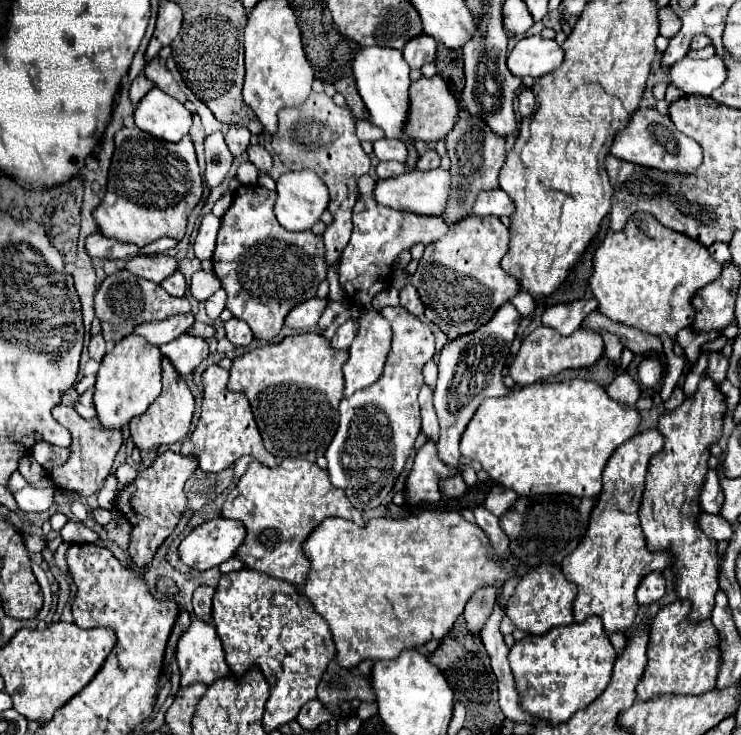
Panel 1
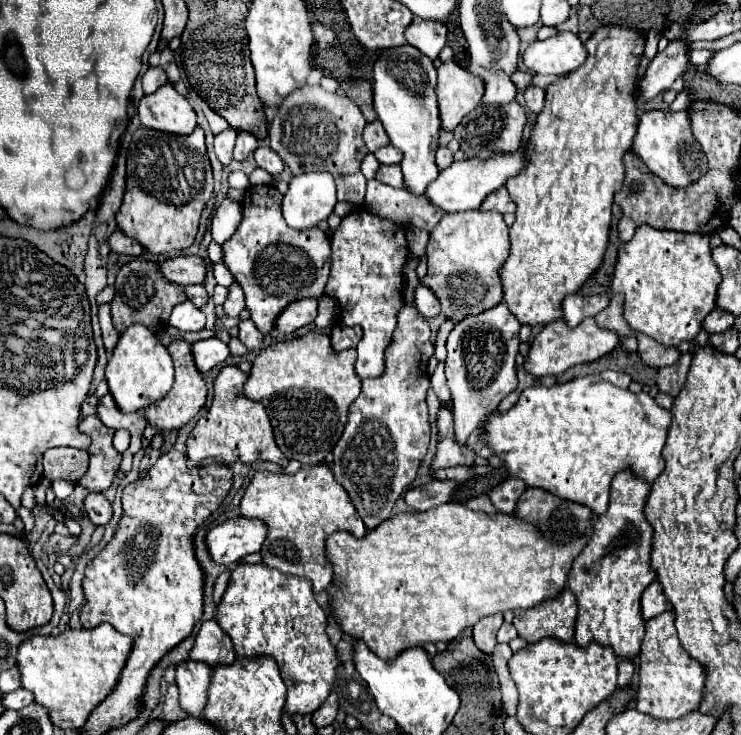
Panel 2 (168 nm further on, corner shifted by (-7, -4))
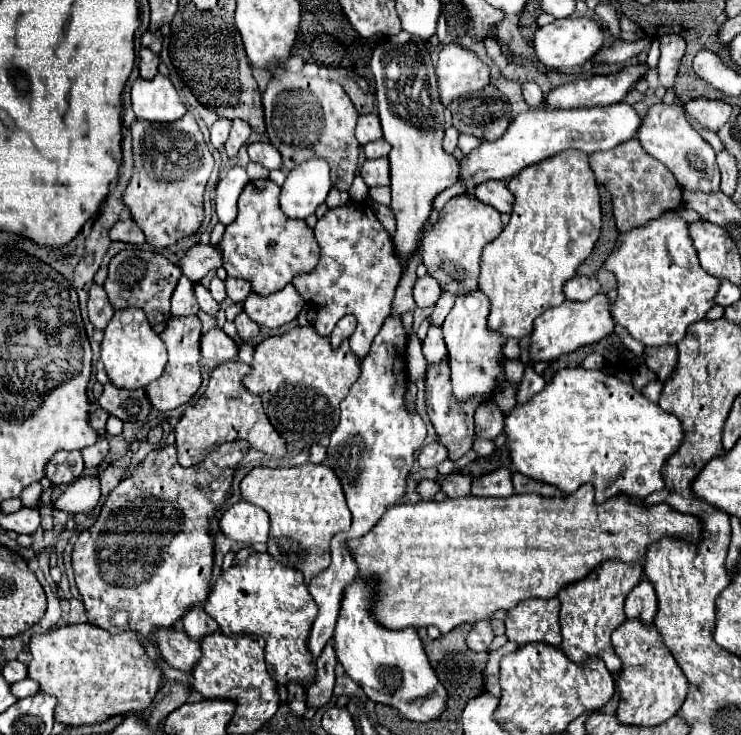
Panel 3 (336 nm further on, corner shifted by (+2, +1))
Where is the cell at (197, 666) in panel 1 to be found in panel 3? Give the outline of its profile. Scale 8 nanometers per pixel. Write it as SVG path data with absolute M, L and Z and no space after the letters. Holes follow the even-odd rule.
M201 605L191 607L191 609L181 617L181 623L183 623L185 633L187 633L191 639L195 639L195 641L199 641L199 639L203 639L205 635L215 633L215 631L219 629L217 621L215 621L213 617L209 617L209 615L203 611Z

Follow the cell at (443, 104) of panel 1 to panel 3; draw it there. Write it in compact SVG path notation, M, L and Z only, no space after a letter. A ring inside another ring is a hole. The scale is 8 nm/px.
M451 43L439 53L437 79L441 101L447 107L455 97L481 91L483 85L489 85L491 73L473 51Z

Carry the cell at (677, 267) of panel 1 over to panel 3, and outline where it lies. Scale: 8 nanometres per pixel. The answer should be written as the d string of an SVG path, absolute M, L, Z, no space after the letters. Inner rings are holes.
M667 211L665 215L651 219L645 227L637 227L629 233L617 237L617 245L605 261L605 267L617 277L617 299L611 303L611 315L615 323L623 325L629 335L645 345L673 345L685 337L687 327L693 321L699 321L707 315L707 311L715 305L713 299L717 295L719 279L709 275L697 259L697 251L691 243L687 223L675 213Z

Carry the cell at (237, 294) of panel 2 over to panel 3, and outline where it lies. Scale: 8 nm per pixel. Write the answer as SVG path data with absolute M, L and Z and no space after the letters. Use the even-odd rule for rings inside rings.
M227 277L227 297L235 303L243 303L247 299L247 295L253 291L251 283L245 281L245 279L233 279L233 277Z

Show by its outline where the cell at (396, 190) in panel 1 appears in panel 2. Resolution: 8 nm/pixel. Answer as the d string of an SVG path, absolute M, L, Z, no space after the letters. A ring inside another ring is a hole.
M524 146L514 154L498 154L490 160L456 160L438 174L438 178L426 188L424 194L426 194L428 202L444 214L478 210L482 200L490 192L502 188L510 176L516 176L522 170L522 166L524 166L522 156L524 156Z

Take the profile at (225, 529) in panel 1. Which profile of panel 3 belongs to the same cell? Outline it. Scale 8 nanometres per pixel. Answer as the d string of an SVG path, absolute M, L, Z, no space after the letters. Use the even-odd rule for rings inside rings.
M237 501L221 517L221 531L239 543L253 545L269 539L269 515L249 501Z

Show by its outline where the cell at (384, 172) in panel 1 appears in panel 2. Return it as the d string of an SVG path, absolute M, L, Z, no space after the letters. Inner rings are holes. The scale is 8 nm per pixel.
M380 166L378 174L376 174L376 180L384 182L388 186L394 186L394 188L404 188L406 186L400 166Z

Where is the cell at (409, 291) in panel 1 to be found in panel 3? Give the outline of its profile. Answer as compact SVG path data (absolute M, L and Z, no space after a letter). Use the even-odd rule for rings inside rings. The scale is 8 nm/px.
M425 275L425 277L415 281L413 297L415 297L417 307L421 307L421 309L433 307L437 303L439 295L441 295L441 287L439 287L439 283L431 275Z

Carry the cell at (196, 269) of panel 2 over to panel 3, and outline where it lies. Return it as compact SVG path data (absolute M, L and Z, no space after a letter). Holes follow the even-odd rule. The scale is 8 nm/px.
M199 243L187 251L187 255L181 259L181 269L191 281L201 281L211 269L219 269L223 265L221 249L211 243Z

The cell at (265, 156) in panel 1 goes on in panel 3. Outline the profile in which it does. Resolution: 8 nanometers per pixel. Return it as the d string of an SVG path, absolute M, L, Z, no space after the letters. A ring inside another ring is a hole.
M251 143L247 147L251 161L261 163L267 169L281 169L283 161L281 161L281 153L271 145L271 143Z

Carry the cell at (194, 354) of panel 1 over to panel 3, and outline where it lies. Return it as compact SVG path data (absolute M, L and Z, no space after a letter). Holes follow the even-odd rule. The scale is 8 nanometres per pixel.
M211 329L201 335L201 353L205 359L225 363L239 359L239 345L223 329Z

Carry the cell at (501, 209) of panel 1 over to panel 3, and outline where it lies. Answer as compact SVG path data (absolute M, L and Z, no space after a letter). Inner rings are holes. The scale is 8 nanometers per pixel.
M489 179L489 183L481 183L481 187L475 187L473 193L479 201L495 207L499 213L511 213L513 209L513 193L507 189L505 181Z

